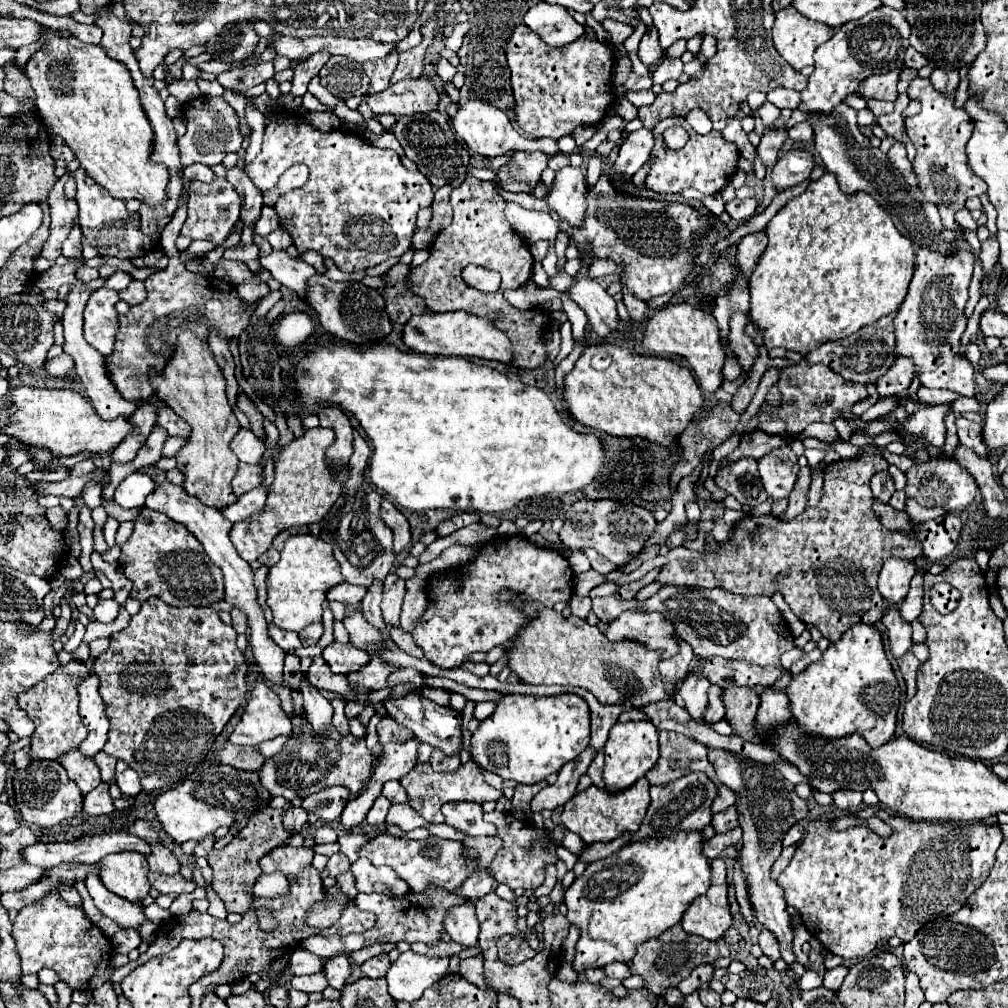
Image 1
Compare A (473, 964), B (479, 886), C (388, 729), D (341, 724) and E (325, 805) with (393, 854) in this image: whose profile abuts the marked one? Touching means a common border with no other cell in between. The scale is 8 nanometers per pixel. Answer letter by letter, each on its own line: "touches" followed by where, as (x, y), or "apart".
A: apart
B: touches (465, 880)
C: apart
D: apart
E: apart

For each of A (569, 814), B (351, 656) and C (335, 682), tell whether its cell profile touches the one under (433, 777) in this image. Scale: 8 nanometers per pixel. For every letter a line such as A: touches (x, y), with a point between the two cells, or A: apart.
A: apart
B: apart
C: apart

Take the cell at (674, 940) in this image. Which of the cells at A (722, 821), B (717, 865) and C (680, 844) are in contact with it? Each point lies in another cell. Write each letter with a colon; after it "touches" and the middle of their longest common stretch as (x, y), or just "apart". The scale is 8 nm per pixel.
A: apart
B: touches (698, 935)
C: touches (650, 939)

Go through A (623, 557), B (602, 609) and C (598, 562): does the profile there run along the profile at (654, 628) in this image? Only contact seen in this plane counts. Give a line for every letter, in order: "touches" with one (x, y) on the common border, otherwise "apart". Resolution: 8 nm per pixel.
A: apart
B: touches (621, 613)
C: apart

